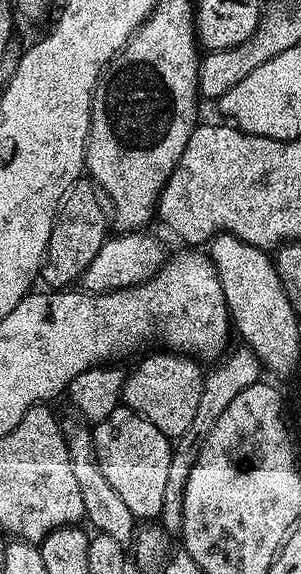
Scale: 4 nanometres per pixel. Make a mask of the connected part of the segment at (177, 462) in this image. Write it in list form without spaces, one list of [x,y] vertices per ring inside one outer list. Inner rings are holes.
[[[239,345],[235,352],[224,354],[214,364],[212,371],[208,370],[203,377],[203,388],[201,389],[201,401],[197,405],[197,413],[189,424],[189,429],[179,439],[174,440],[171,448],[171,460],[169,461],[169,478],[165,484],[165,501],[161,501],[161,513],[157,520],[158,526],[162,527],[168,535],[175,537],[183,530],[183,502],[185,501],[185,485],[189,481],[189,473],[209,437],[213,433],[213,425],[217,425],[217,417],[225,413],[225,409],[237,393],[245,393],[249,385],[260,382],[261,364],[259,359],[252,353],[251,348]]]

